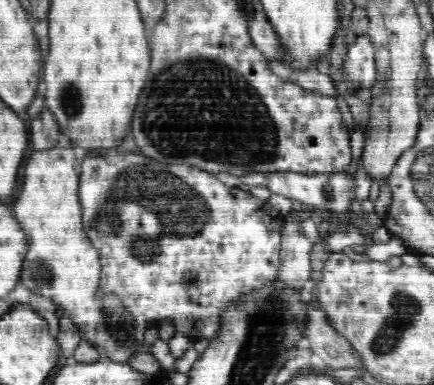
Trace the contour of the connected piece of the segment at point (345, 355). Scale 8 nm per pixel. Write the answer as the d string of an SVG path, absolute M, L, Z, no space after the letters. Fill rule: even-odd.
M308 305L304 337L310 340L313 353L320 355L323 365L332 369L364 369L357 355L353 355L349 343L327 322L324 311L311 305Z

